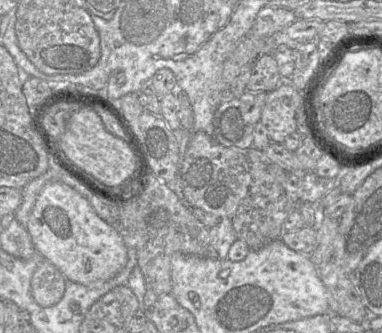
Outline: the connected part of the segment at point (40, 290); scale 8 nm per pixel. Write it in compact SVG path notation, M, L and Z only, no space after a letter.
M43 260L32 276L33 297L42 307L53 306L63 297L66 282L66 277L53 263Z

